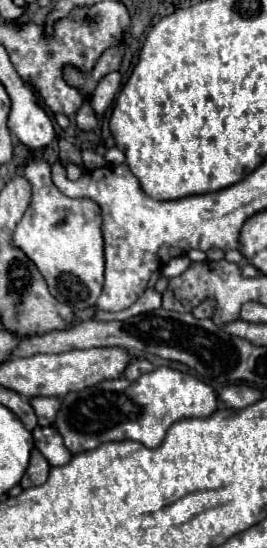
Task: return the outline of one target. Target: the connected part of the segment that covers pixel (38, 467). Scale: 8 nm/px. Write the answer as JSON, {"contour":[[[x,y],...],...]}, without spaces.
{"contour":[[[33,449],[29,467],[27,467],[27,471],[25,471],[23,479],[21,479],[21,487],[29,489],[29,487],[43,485],[47,481],[47,477],[49,477],[49,471],[51,471],[51,465],[47,463],[47,459],[37,449]]]}

